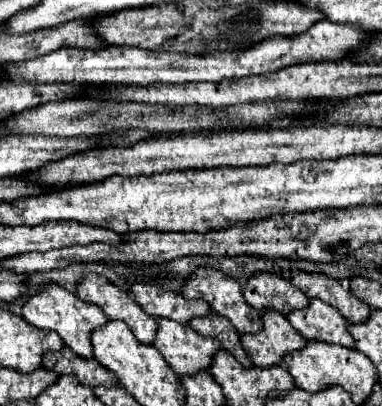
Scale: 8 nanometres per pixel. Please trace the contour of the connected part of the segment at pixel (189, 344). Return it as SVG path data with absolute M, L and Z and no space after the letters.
M167 318L159 320L159 330L153 346L179 376L207 372L213 364L213 356L221 348L217 338L201 336L191 330L191 326L183 326Z

